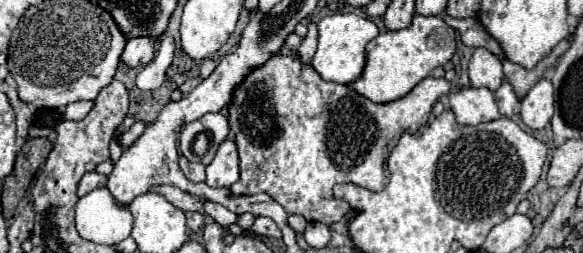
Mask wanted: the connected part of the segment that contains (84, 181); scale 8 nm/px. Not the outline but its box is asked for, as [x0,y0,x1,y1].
[78,171,108,197]

